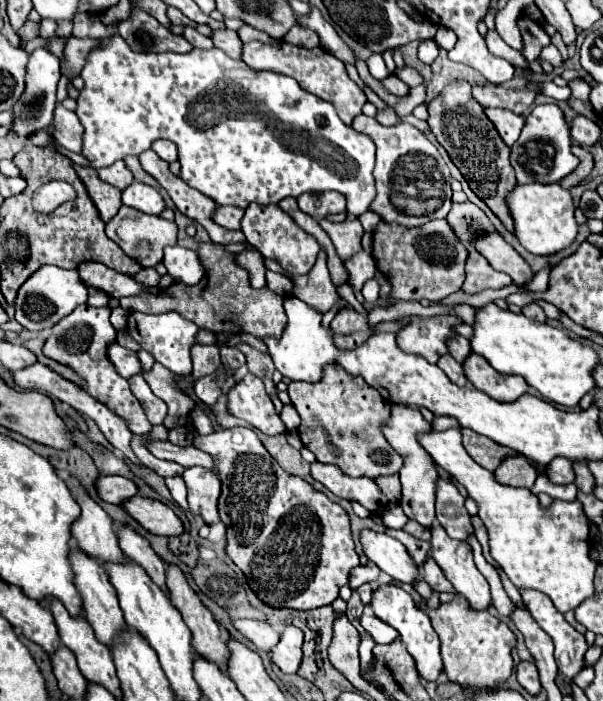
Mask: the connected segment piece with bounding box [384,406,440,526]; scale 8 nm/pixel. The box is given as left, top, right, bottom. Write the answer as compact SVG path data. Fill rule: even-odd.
M392 406L392 416L384 424L384 436L390 442L390 446L402 456L404 466L400 470L400 482L402 482L402 500L400 506L406 516L414 518L416 522L424 526L432 526L434 522L434 500L436 500L436 482L440 480L438 466L428 458L428 452L420 446L418 436L432 430L432 424L424 420L418 408L410 406Z

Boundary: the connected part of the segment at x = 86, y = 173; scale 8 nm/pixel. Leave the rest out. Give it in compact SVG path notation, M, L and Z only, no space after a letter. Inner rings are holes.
M76 166L76 172L82 178L82 182L86 184L86 190L88 190L92 202L96 204L96 208L100 212L100 218L104 222L108 222L112 216L116 216L116 210L120 210L120 206L122 206L122 202L120 202L122 190L118 190L118 188L108 186L106 182L102 182L98 178L98 172L92 170L92 168Z

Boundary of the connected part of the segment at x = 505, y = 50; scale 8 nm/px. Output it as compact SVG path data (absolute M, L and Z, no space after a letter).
M488 32L485 41L488 50L490 50L494 56L500 56L500 58L504 58L504 60L516 60L516 66L518 66L518 68L528 68L528 60L524 60L522 52L510 48L510 46L498 36L498 32Z

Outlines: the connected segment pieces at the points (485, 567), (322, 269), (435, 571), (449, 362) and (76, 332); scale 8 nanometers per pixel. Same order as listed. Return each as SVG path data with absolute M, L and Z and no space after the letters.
M468 536L468 544L470 544L472 550L474 550L474 562L476 562L478 570L486 576L486 580L488 580L488 584L490 584L494 608L498 610L500 616L512 616L512 612L516 610L516 606L514 606L514 602L508 598L508 594L504 592L496 568L486 562L486 558L484 558L484 554L482 554L482 546L480 546L480 542L476 540L476 536Z
M322 246L314 268L306 276L294 276L292 280L296 286L296 298L302 298L304 302L308 302L308 306L316 306L316 310L320 310L322 314L344 302L326 270L326 250Z
M428 556L428 560L422 566L422 578L436 592L454 592L452 584L444 578L444 570L440 570L440 566L436 566L436 560L432 560L432 556Z
M450 354L442 356L442 358L438 360L438 366L446 372L446 376L448 376L454 384L458 384L458 386L464 386L464 384L466 384L466 376L464 376L464 368L462 368L462 364L456 362Z
M80 304L72 314L62 318L52 328L52 334L44 344L44 354L62 364L72 366L80 376L86 378L86 384L88 384L86 390L90 396L94 396L96 400L106 404L112 412L126 418L130 424L130 430L134 434L146 434L146 432L150 432L152 424L148 422L138 398L130 392L128 380L124 380L114 370L112 362L108 362L108 358L106 358L106 346L116 338L116 330L110 324L110 312L112 312L110 306L94 308L90 304Z

